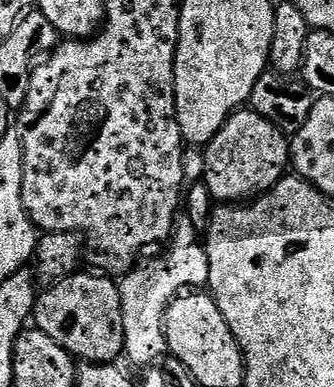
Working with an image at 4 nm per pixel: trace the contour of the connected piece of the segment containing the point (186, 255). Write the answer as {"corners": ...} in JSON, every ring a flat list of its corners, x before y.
{"corners":[[185,213,176,216,175,229,171,233,169,248,160,259,140,262,122,276,119,283,121,313,125,325,123,355,139,369,158,363,168,354,167,311,171,302,188,289,203,289,209,281,209,257,200,228]]}

